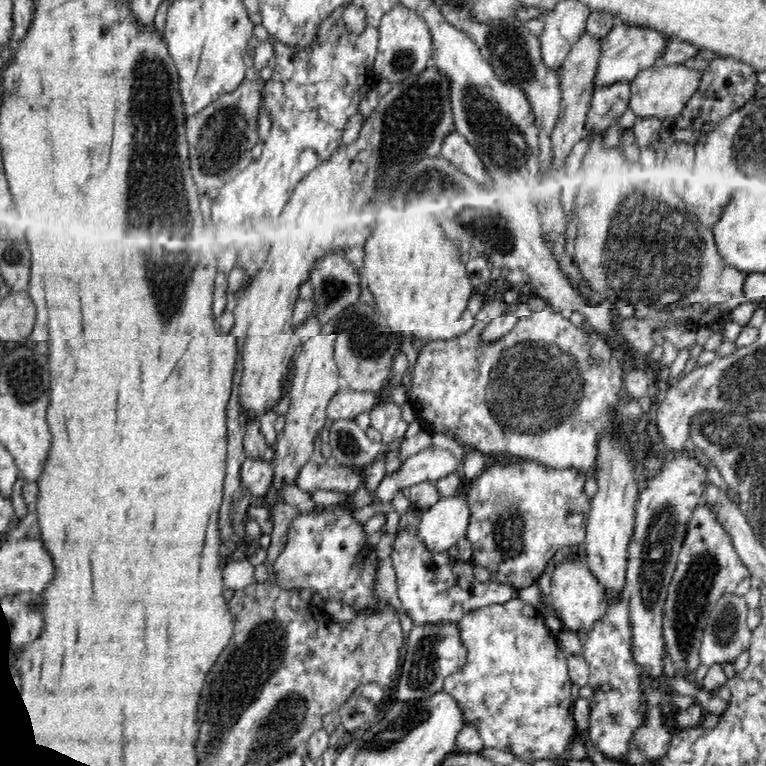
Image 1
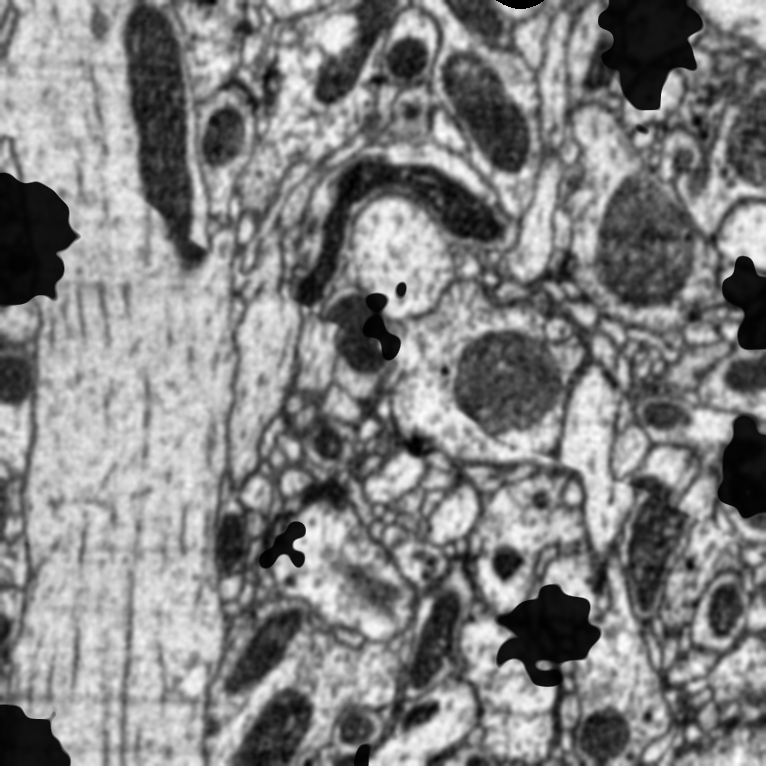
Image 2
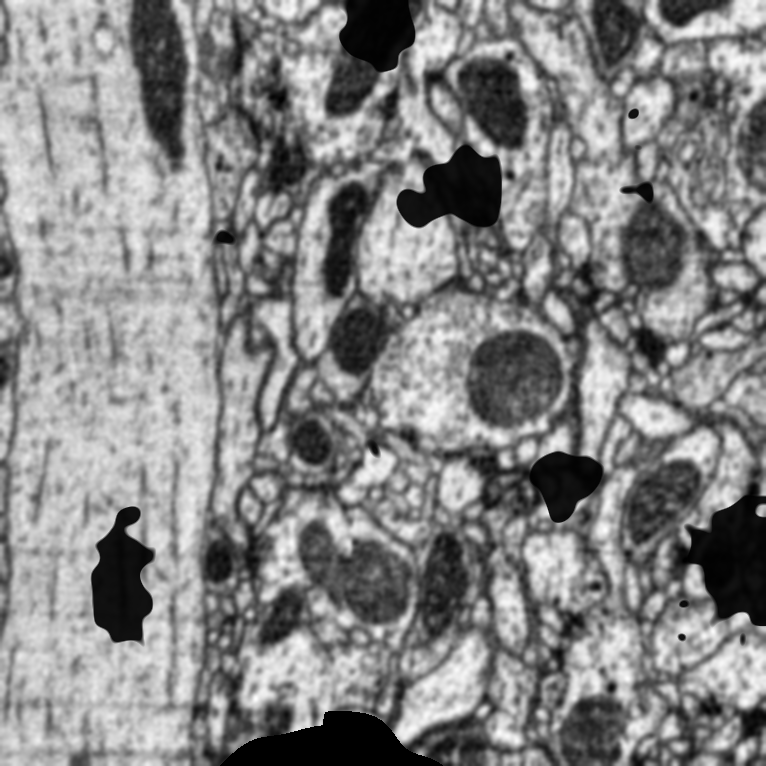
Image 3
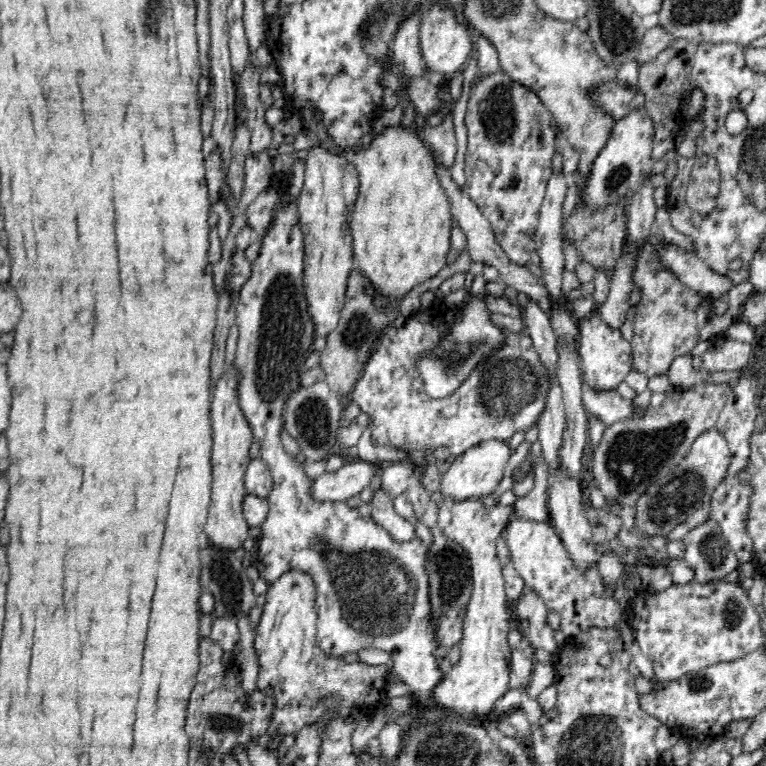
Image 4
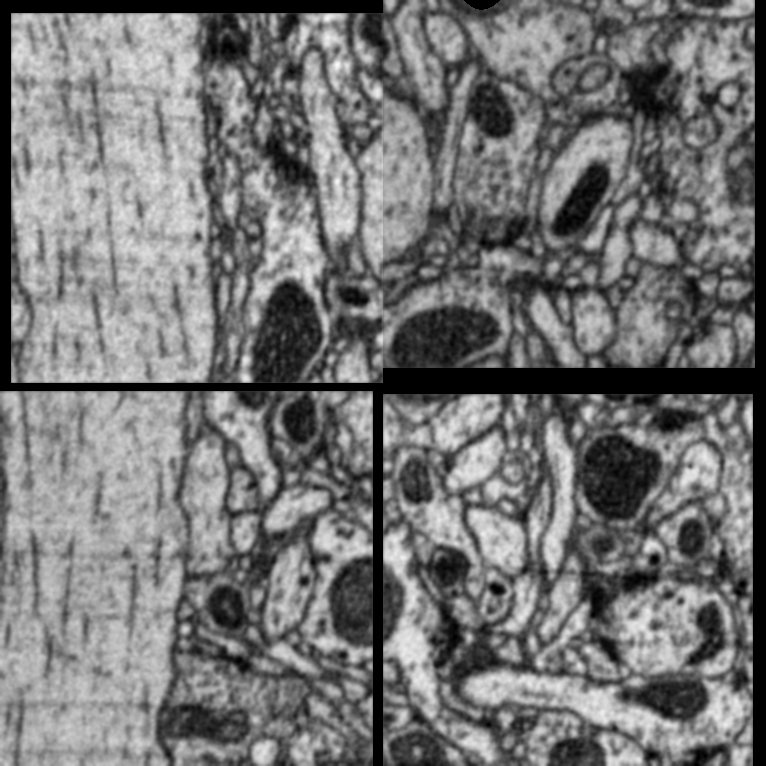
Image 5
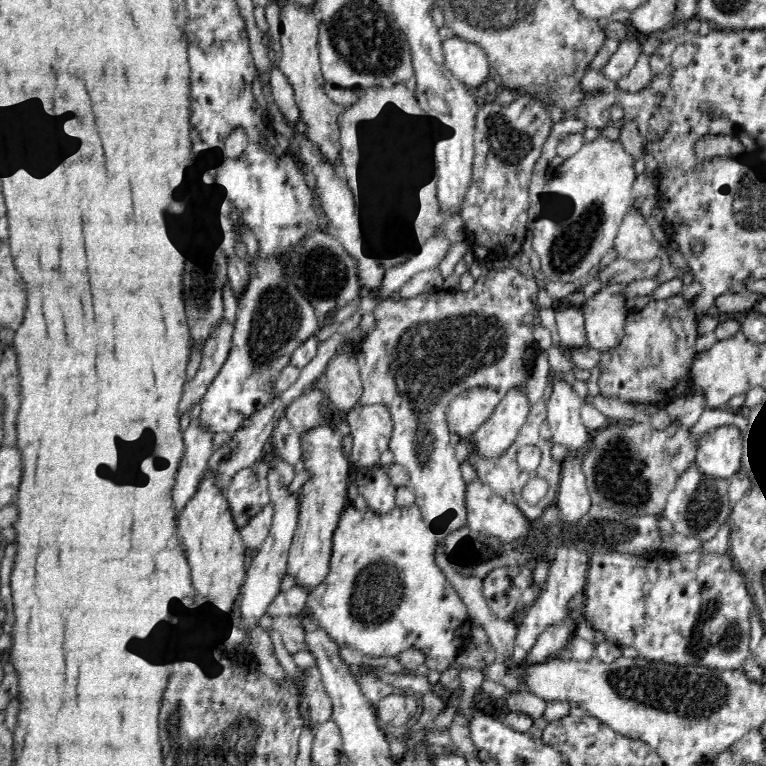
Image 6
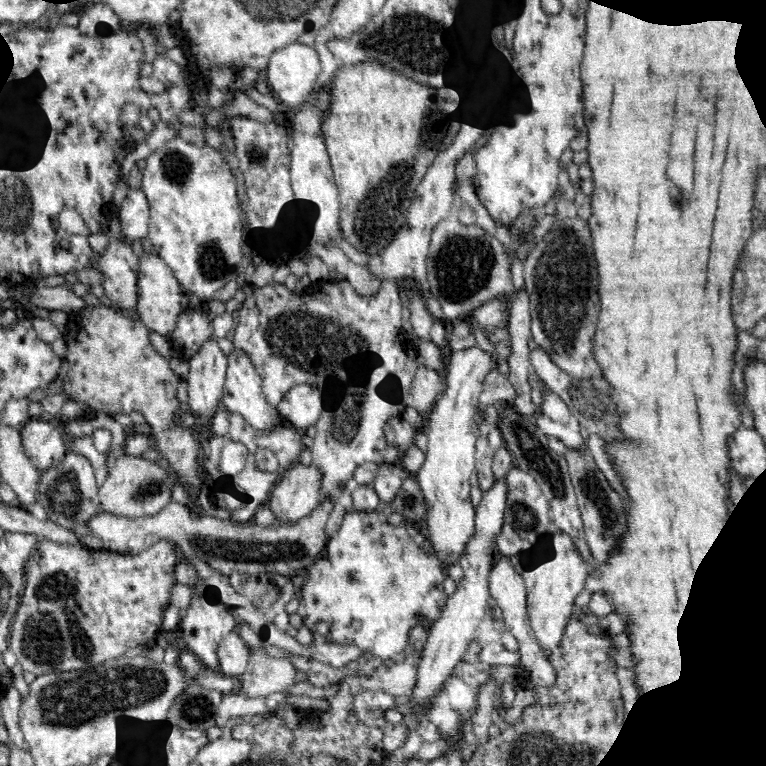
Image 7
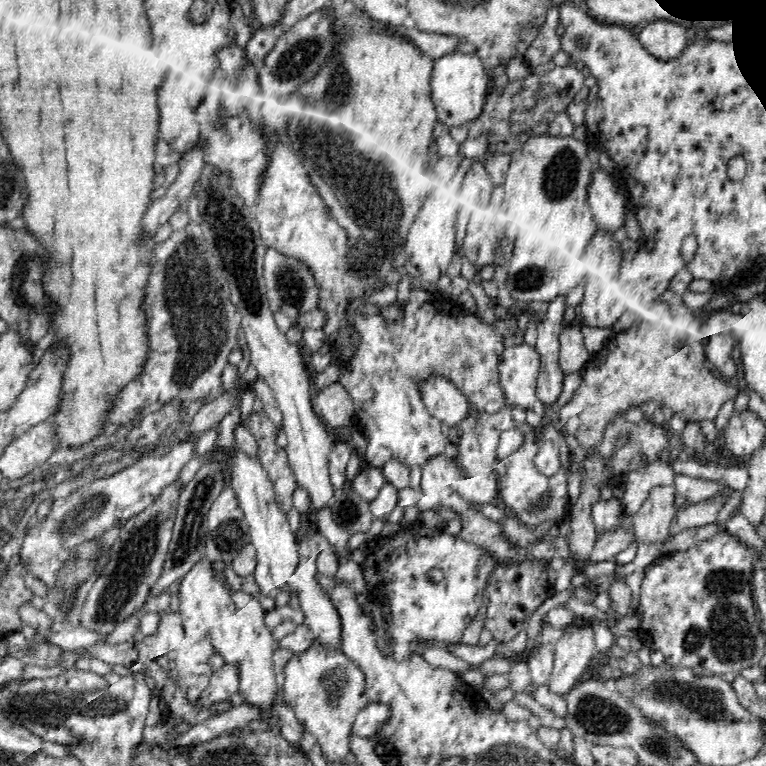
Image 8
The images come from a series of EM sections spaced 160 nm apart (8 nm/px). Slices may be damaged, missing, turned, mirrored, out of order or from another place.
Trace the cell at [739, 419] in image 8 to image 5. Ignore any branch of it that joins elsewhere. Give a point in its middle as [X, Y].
[700, 473]

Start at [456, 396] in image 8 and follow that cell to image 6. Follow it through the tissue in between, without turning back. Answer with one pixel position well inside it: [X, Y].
[473, 408]

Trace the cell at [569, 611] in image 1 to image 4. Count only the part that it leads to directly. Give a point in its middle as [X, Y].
[538, 554]

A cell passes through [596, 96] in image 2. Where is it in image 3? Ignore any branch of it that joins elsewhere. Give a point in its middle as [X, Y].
[613, 20]

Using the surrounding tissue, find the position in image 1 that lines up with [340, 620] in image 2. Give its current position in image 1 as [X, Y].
[345, 613]

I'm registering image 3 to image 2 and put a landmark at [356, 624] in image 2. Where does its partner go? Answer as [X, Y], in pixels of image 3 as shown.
[348, 609]

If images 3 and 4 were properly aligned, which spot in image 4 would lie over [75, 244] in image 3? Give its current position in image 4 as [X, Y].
[77, 235]

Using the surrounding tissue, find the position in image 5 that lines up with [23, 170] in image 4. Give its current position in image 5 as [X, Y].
[33, 183]

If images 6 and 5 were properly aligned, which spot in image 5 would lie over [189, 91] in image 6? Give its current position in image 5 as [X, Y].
[199, 104]

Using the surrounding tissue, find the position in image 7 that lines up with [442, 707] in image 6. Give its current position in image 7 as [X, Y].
[323, 707]

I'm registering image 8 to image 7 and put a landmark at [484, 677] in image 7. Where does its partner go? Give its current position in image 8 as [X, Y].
[298, 673]

